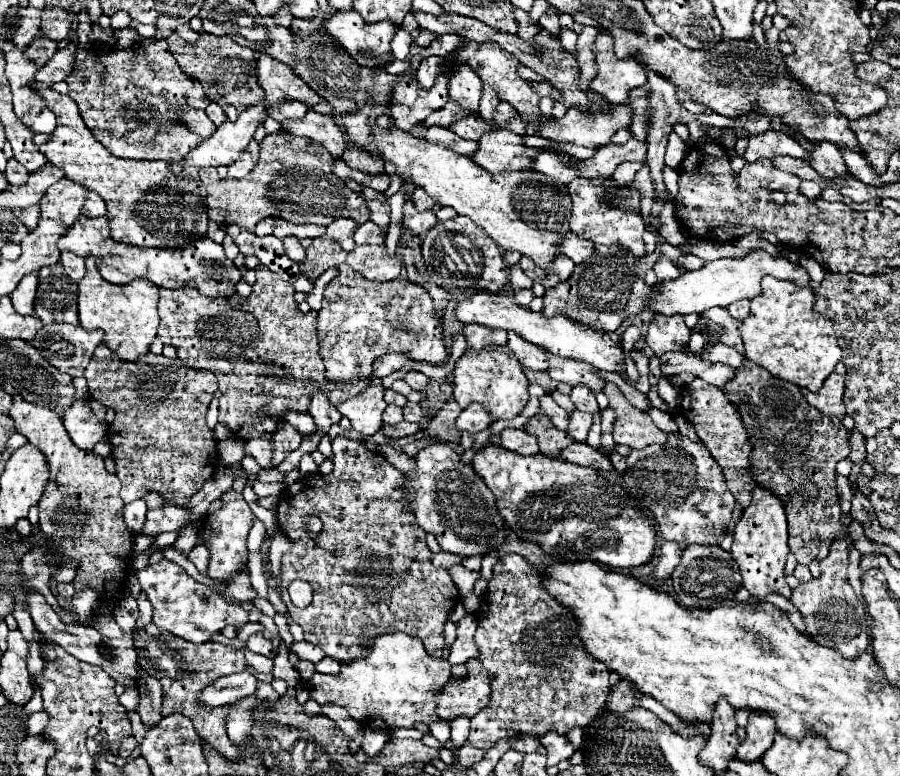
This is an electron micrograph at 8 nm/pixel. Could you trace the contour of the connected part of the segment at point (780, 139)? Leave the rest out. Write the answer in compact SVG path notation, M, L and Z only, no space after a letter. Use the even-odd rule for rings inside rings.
M765 131L765 133L753 133L747 135L747 147L745 149L745 159L747 161L757 161L761 157L775 157L775 155L789 155L789 157L801 157L807 159L807 151L793 139L787 137L781 131Z

